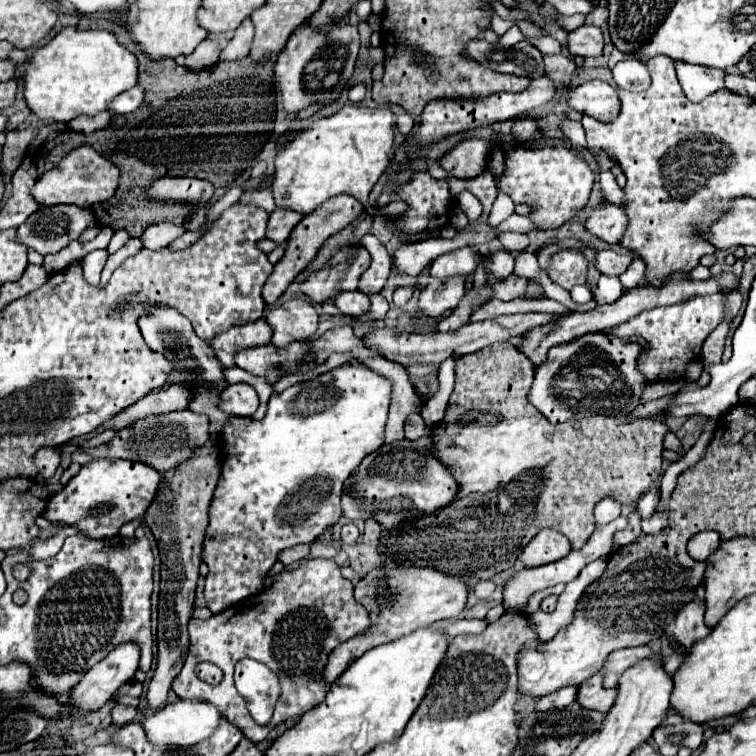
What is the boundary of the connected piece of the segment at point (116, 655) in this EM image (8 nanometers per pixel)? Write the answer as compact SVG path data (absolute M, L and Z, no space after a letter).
M138 642L118 644L108 658L92 666L84 678L72 688L70 698L76 702L76 710L98 710L102 708L114 692L128 680L134 678L140 662Z

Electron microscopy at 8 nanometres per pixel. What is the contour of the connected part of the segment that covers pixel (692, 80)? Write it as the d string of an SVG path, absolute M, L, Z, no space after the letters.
M676 62L676 74L684 94L692 102L702 102L706 96L724 88L724 78L726 78L724 70L694 66L688 62Z

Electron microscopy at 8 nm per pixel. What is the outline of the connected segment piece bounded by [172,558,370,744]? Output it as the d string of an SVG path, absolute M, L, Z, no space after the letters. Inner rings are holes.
M316 558L316 560L306 560L302 562L298 568L292 568L292 570L286 570L270 588L266 588L264 592L252 596L252 598L246 598L244 602L238 602L236 606L220 612L220 614L214 614L212 618L208 620L196 620L192 618L188 622L188 632L190 632L190 654L186 656L186 662L184 662L184 668L182 672L176 676L174 684L172 684L172 690L180 696L180 698L198 698L198 700L208 700L212 704L216 704L226 720L230 724L234 724L248 740L252 740L254 744L262 742L270 730L274 730L278 724L282 724L284 720L288 718L298 718L302 716L304 712L312 710L314 706L322 704L328 690L330 690L330 684L324 680L324 668L326 668L326 662L328 662L328 656L330 652L350 640L352 636L364 632L370 624L370 618L368 618L368 612L364 610L362 604L358 604L352 596L352 582L346 580L342 574L340 574L340 568L334 560L326 560L326 558ZM240 658L252 658L252 660L258 660L262 664L266 664L268 668L272 668L274 674L278 674L280 678L280 688L282 688L282 694L276 702L276 708L274 708L274 716L272 716L272 722L270 726L256 726L256 722L252 720L248 708L246 708L246 700L238 694L236 686L234 686L234 666ZM200 662L212 662L216 664L222 672L224 672L224 678L220 684L206 684L202 682L198 676L196 676L196 664Z

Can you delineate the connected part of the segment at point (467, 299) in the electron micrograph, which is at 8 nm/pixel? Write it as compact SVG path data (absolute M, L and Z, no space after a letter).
M484 288L480 294L476 294L476 292L470 292L470 296L464 296L462 300L460 300L460 304L456 306L456 310L448 316L448 318L444 318L444 320L440 320L440 332L456 332L460 326L464 326L464 324L468 324L468 320L470 320L470 312L472 312L472 306L474 304L478 304L478 302L488 302L492 298L492 292L490 292L490 288Z

